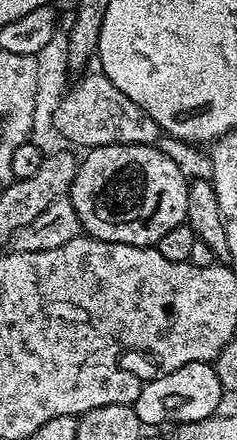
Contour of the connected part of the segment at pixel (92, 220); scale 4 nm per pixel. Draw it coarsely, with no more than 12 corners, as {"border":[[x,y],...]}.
{"border":[[157,146],[81,156],[68,197],[89,238],[157,248],[189,188]]}

